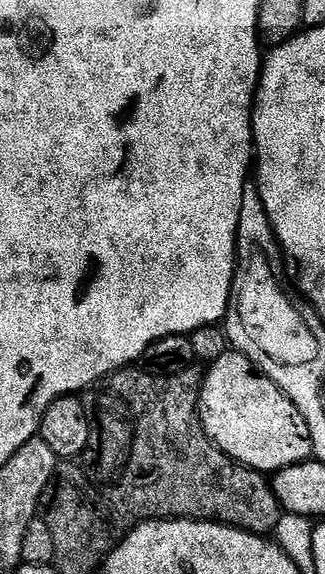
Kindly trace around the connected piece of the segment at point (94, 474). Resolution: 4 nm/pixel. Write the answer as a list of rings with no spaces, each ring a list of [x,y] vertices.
[[[198,366],[185,369],[185,373],[173,373],[169,377],[157,377],[145,373],[141,369],[124,369],[105,376],[93,387],[88,387],[82,396],[85,413],[89,417],[89,445],[85,452],[85,470],[91,484],[99,490],[104,503],[116,516],[128,515],[131,521],[146,521],[148,519],[195,519],[199,523],[223,523],[227,527],[236,527],[254,535],[270,536],[277,529],[277,521],[281,521],[284,509],[277,501],[275,490],[271,488],[271,480],[262,471],[255,471],[251,467],[243,467],[233,461],[222,451],[205,433],[199,416],[199,394],[203,388],[204,372]]]

